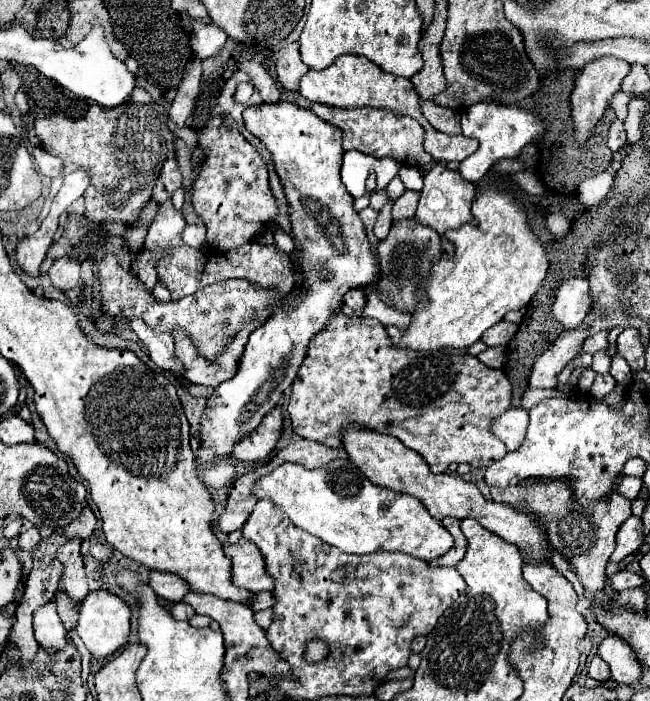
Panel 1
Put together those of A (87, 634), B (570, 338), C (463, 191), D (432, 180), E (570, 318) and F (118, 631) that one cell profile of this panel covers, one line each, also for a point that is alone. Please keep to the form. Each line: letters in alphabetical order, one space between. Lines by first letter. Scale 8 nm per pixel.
A F
B
C D
E

